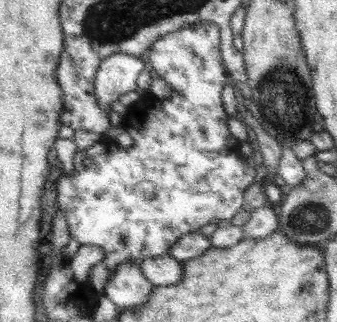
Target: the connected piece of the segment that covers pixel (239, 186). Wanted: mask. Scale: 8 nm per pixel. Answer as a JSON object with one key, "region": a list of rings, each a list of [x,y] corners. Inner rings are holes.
{"region":[[[207,20],[186,25],[179,30],[170,31],[169,34],[155,41],[155,44],[151,45],[151,50],[147,52],[147,55],[149,56],[151,66],[153,66],[154,76],[165,80],[165,82],[173,88],[167,102],[161,102],[161,100],[153,97],[150,93],[141,93],[140,99],[131,106],[131,112],[128,113],[124,122],[124,126],[127,129],[126,132],[133,138],[133,146],[123,149],[117,146],[113,139],[102,137],[92,148],[83,151],[78,150],[76,160],[74,161],[73,174],[65,174],[66,176],[62,176],[58,181],[57,192],[59,194],[56,201],[58,204],[57,211],[61,211],[61,213],[65,215],[65,221],[67,221],[67,225],[69,225],[71,238],[76,238],[81,245],[93,243],[103,248],[104,258],[102,262],[93,266],[93,268],[89,270],[88,276],[89,285],[99,294],[103,292],[106,282],[111,276],[111,272],[115,272],[123,262],[133,260],[134,264],[141,266],[147,258],[156,258],[157,256],[168,254],[171,245],[183,235],[197,233],[199,232],[199,228],[205,226],[205,224],[215,224],[219,222],[219,220],[231,220],[237,212],[245,207],[245,191],[254,184],[254,177],[256,175],[254,165],[250,165],[243,160],[240,153],[241,142],[236,140],[229,131],[228,121],[230,118],[225,112],[223,101],[221,100],[221,92],[223,92],[223,88],[225,88],[228,76],[225,72],[222,56],[220,54],[220,28]],[[85,160],[93,160],[93,166],[87,168],[87,166],[85,166]]]}

